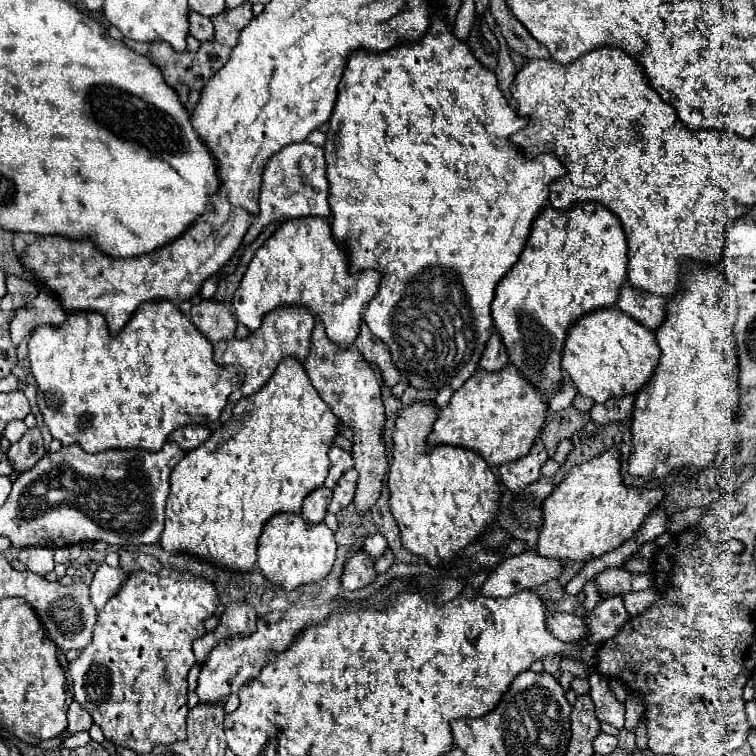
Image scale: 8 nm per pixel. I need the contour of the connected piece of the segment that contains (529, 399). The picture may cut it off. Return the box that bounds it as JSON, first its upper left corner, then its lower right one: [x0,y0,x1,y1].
[429,363,547,465]

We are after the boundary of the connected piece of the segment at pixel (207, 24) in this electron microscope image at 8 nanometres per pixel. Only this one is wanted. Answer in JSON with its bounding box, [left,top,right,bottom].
[189,11,213,41]

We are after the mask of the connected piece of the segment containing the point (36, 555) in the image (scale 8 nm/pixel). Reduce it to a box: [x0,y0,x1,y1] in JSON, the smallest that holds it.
[19,547,55,575]

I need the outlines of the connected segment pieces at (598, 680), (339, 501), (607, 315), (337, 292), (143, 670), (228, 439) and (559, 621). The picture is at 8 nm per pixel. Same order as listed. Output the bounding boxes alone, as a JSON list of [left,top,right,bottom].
[[589,671,625,729],[327,469,357,513],[561,307,659,403],[231,217,381,345],[69,565,219,753],[161,357,339,571],[547,613,589,643]]

